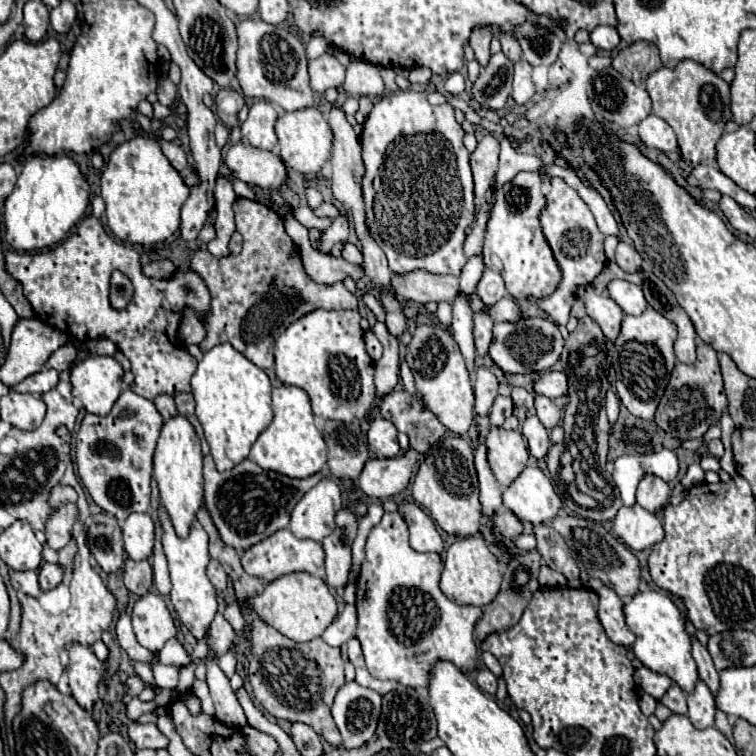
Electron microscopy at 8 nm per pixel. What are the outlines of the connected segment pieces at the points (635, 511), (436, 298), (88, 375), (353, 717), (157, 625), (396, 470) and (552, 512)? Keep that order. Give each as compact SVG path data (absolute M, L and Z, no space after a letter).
M639 504L633 508L623 506L617 512L613 520L613 534L633 552L649 550L665 536L661 520Z
M425 270L407 272L405 276L391 274L391 286L401 300L413 300L417 304L427 302L453 302L459 294L457 276L437 276Z
M87 356L71 368L73 396L83 402L87 412L105 416L123 388L123 368L113 356Z
M345 682L333 702L331 714L341 732L345 748L363 746L377 728L381 696L357 682Z
M147 592L137 598L131 618L137 642L151 652L159 652L163 644L175 636L173 618L163 598L155 592Z
M407 450L403 456L397 458L373 458L365 464L361 476L357 478L357 486L369 498L387 500L389 496L407 488L415 460L415 450Z
M527 466L511 486L503 490L503 504L521 522L531 524L551 522L561 508L551 480L537 466Z

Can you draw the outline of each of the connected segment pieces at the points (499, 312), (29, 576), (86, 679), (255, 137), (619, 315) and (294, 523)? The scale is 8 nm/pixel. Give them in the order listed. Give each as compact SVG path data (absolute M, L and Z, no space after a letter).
M503 296L495 308L491 308L491 318L495 322L509 322L509 320L517 320L519 318L519 308L515 304L515 300L511 296Z
M11 570L9 576L11 576L11 586L15 590L21 590L33 598L39 598L43 594L43 590L39 588L39 582L37 582L37 572L15 572L15 570Z
M73 642L69 648L69 688L77 704L85 710L91 710L93 704L99 700L99 684L103 678L103 664L97 660L91 648L85 648Z
M257 100L249 110L249 118L241 124L243 138L255 148L273 150L277 146L275 122L277 122L275 108L267 100Z
M591 286L577 288L577 296L583 300L587 314L601 326L603 334L609 340L615 340L623 320L623 310L619 308L619 304L607 294L595 294Z
M323 478L297 502L291 512L291 532L297 538L321 542L335 528L335 514L343 508L341 490L331 478Z

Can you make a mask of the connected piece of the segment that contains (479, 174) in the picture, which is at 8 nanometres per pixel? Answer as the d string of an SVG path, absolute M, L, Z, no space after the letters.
M491 134L483 136L483 140L477 144L475 152L471 152L469 162L471 162L473 180L475 180L475 208L479 210L485 202L485 194L497 172L499 142Z

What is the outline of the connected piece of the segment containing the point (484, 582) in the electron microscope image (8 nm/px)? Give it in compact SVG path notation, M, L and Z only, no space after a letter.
M467 536L455 540L445 554L445 570L441 576L443 594L461 604L461 606L487 606L499 592L501 572L499 572L499 556L495 556L481 536Z

